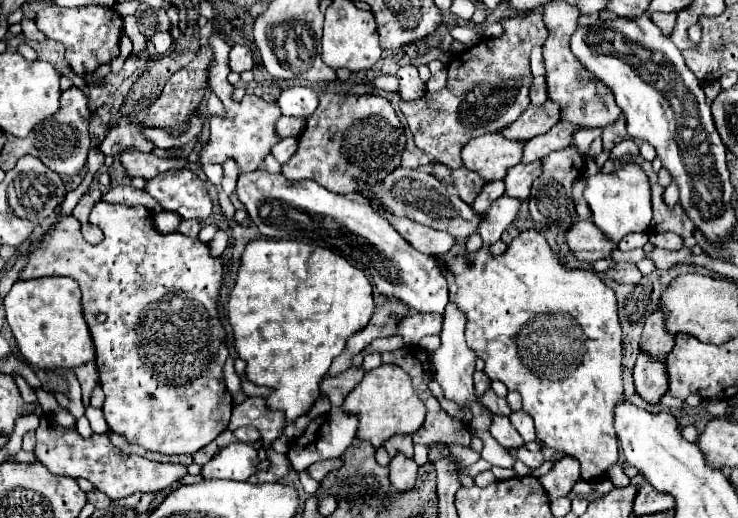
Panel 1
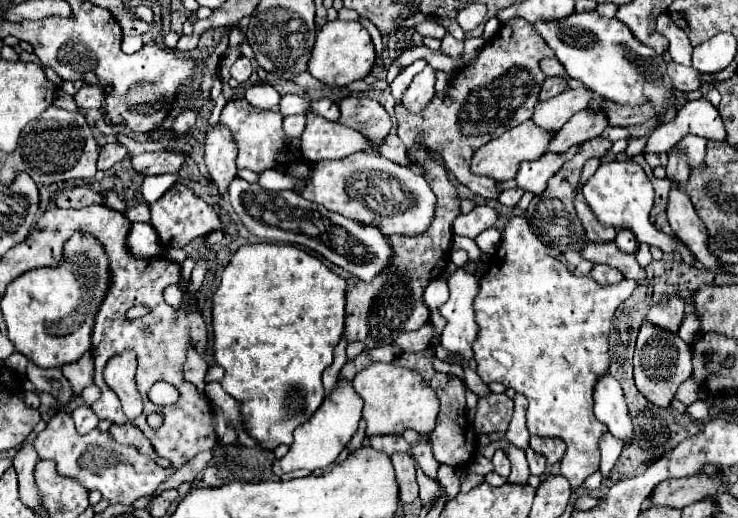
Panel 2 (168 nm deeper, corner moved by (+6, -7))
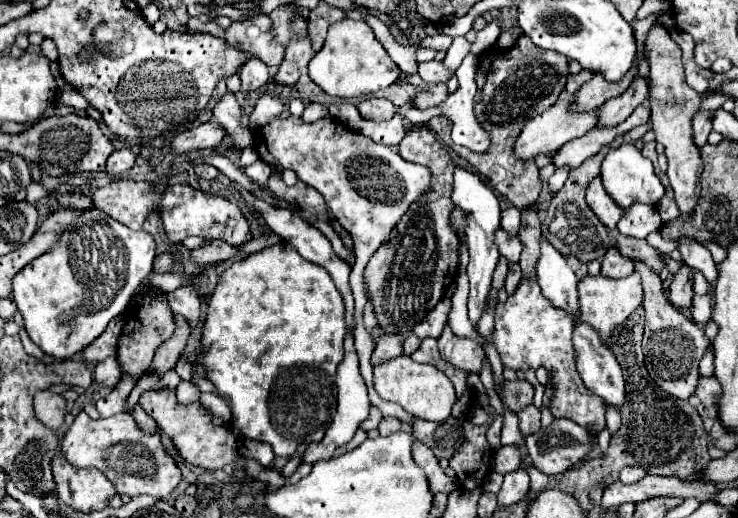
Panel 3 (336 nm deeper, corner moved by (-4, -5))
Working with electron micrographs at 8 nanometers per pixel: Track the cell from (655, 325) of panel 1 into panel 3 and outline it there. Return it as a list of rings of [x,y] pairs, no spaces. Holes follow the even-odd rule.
[[[682,264],[682,268],[672,278],[672,284],[670,284],[670,290],[668,290],[668,300],[676,308],[684,310],[684,308],[692,306],[692,296],[694,296],[692,270],[686,264]]]

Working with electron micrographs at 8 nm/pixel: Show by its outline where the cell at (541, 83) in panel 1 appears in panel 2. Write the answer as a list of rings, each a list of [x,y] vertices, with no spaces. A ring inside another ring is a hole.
[[[546,78],[542,84],[542,90],[538,94],[538,100],[548,100],[558,96],[568,88],[568,78]]]

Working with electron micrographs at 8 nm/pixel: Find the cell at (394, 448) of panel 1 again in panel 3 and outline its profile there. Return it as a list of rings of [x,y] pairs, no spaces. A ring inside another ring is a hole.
[[[384,416],[378,424],[378,430],[380,430],[380,436],[390,436],[394,432],[412,432],[412,426],[398,420],[398,418],[392,418],[392,416]]]

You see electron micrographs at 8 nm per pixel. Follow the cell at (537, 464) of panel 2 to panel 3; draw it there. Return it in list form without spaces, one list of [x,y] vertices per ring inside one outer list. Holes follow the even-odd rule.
[[[554,418],[546,432],[540,430],[536,434],[526,436],[526,446],[532,456],[532,462],[544,474],[562,474],[570,470],[570,466],[578,464],[592,452],[594,442],[596,438],[588,430],[568,418]],[[550,434],[562,440],[550,446]]]

